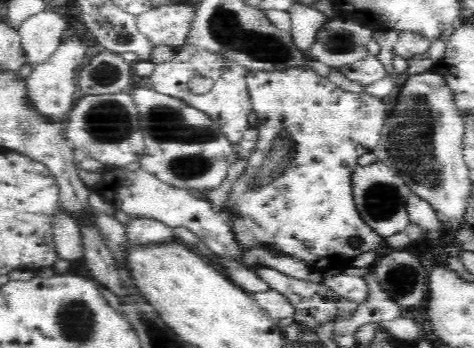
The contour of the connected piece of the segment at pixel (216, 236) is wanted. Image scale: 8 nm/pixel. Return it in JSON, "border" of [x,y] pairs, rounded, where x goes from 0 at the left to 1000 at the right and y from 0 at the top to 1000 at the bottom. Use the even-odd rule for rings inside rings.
{"border":[[[266,474],[222,477],[213,489],[213,517],[198,543],[200,560],[213,563],[222,583],[243,595],[245,603],[264,609],[276,632],[319,629],[348,641],[363,658],[403,658],[403,667],[418,678],[418,690],[426,690],[451,730],[489,741],[494,701],[483,644],[477,644],[470,615],[439,572],[414,569],[392,543],[344,523],[297,477],[289,489],[268,489]]]}

